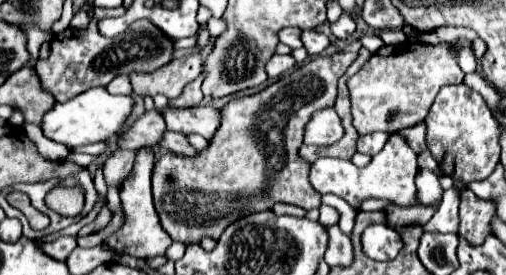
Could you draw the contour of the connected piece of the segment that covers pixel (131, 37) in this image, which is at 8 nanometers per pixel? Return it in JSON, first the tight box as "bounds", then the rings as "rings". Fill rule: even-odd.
{"bounds":[35,19,173,101],"rings":[[[91,19],[87,29],[65,29],[53,35],[51,55],[39,59],[35,69],[41,77],[43,89],[47,89],[57,101],[69,101],[91,87],[105,87],[119,73],[151,73],[173,59],[173,41],[157,29],[149,19],[139,19],[129,29],[113,39],[99,35],[97,21]]]}

